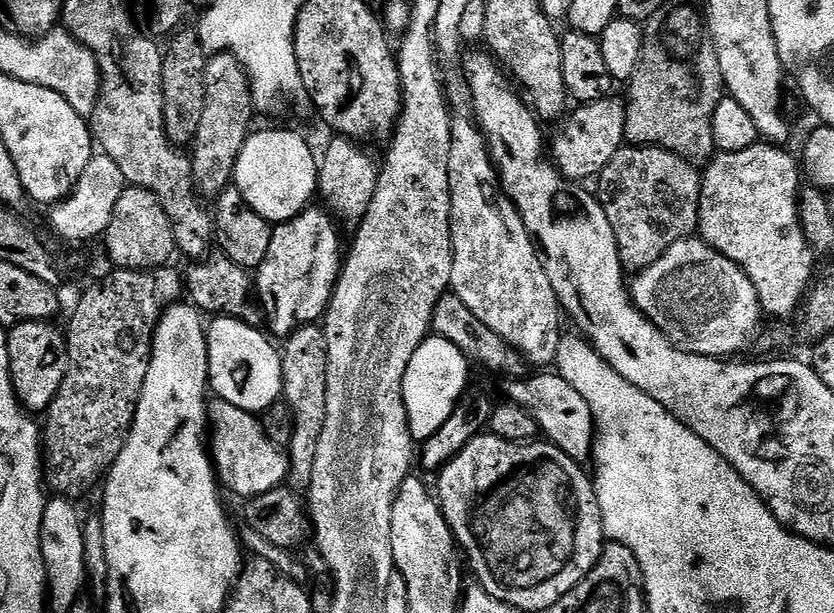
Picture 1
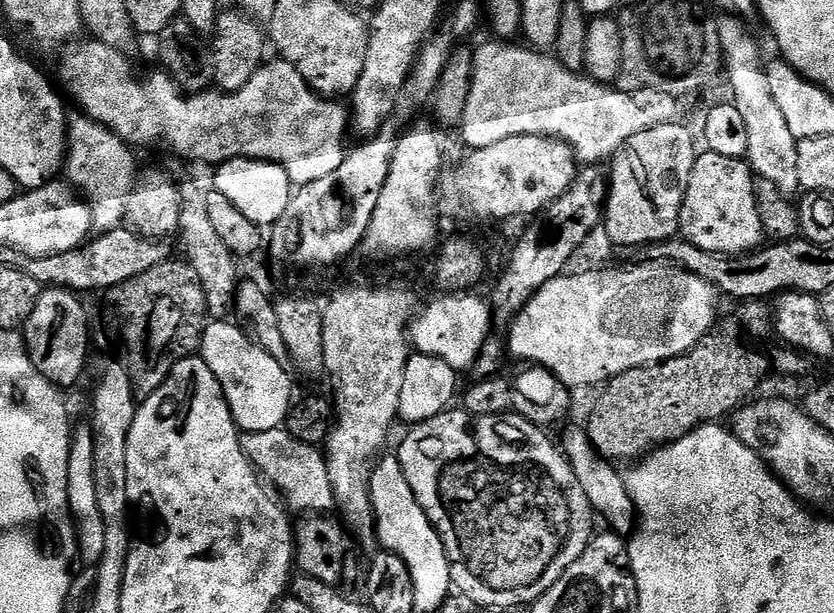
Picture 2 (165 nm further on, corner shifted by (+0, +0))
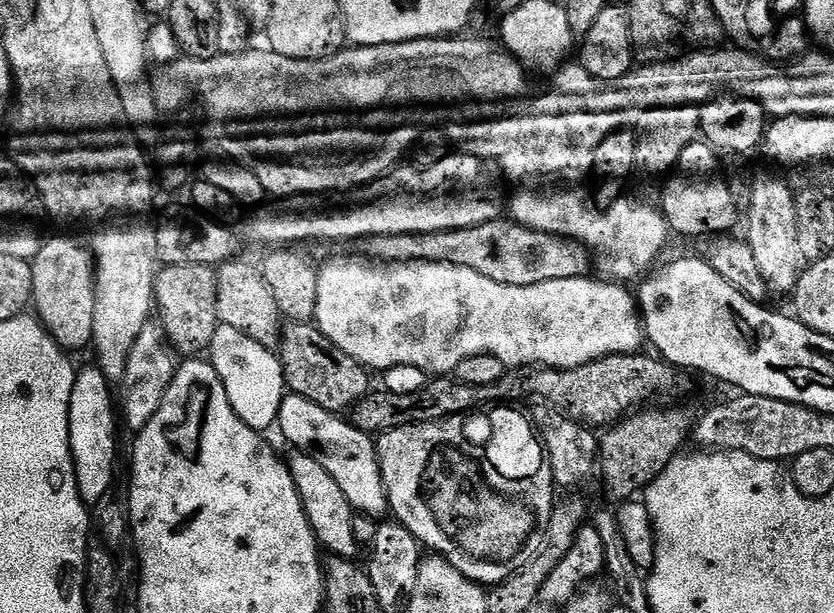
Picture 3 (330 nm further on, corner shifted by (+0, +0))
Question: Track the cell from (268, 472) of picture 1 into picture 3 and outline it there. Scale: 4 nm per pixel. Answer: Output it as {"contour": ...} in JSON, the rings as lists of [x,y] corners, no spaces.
{"contour":[[[293,451],[291,455],[292,457],[287,457],[286,463],[294,478],[294,486],[304,503],[306,518],[320,542],[321,549],[327,550],[333,556],[356,560],[358,554],[356,554],[355,518],[357,517],[346,494],[342,494],[338,482],[330,478],[330,473],[323,468],[322,462],[314,462],[314,458],[310,458],[304,452]]]}

